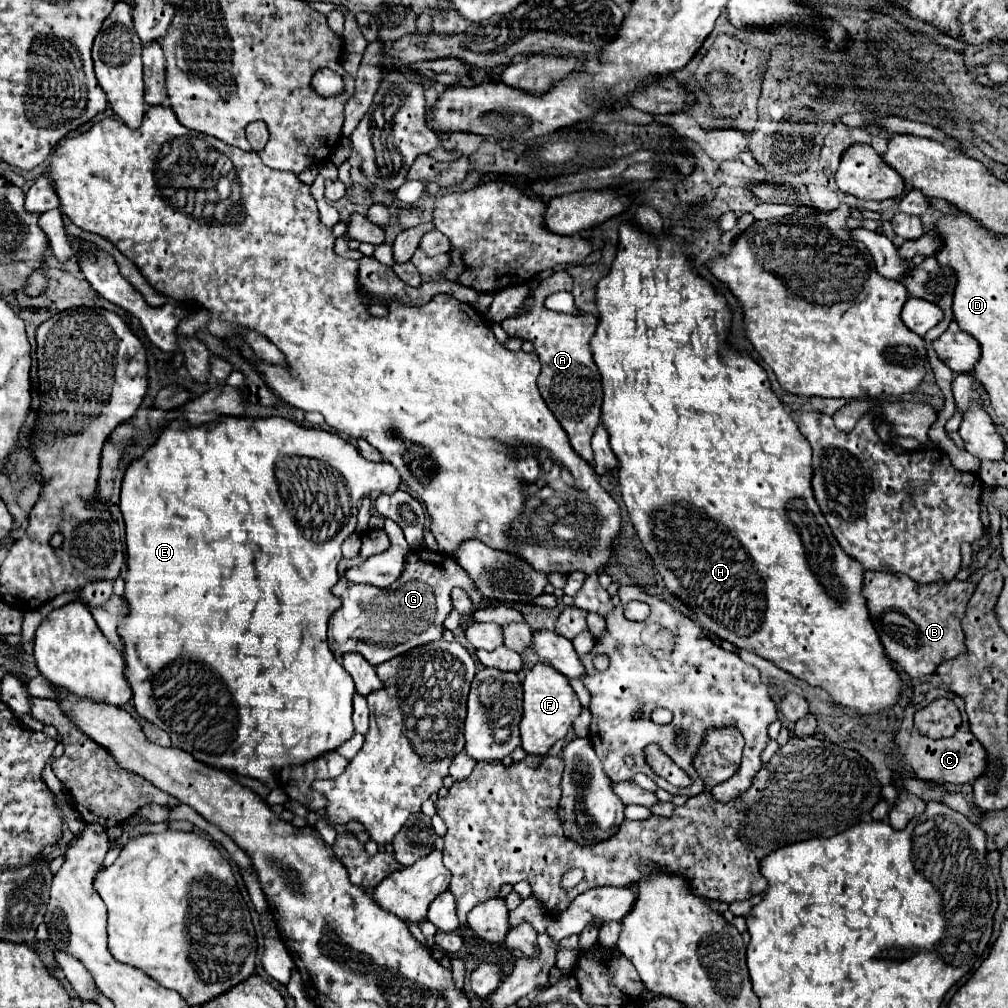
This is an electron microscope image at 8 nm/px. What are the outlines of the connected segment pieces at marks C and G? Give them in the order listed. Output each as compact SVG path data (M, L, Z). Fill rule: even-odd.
M931 689L927 693L927 699L919 705L909 705L905 709L905 717L903 717L903 723L901 723L901 729L897 731L895 735L895 743L899 747L899 753L903 757L903 761L913 769L915 777L919 779L929 779L929 781L943 781L943 783L953 783L953 785L961 785L961 783L973 783L983 771L985 771L985 749L983 745L973 737L971 729L969 729L969 721L967 721L967 713L965 713L965 701L955 695L953 691L945 691L945 689ZM937 697L949 697L955 701L955 705L959 707L961 711L961 717L963 717L963 723L959 727L959 731L949 737L949 739L929 739L929 737L923 737L923 735L917 735L913 733L913 713L921 707L925 707L929 701L937 699Z
M369 529L361 535L363 547L355 559L339 561L339 581L333 587L333 593L341 597L343 605L329 619L329 647L333 653L361 653L371 665L385 663L413 647L443 639L443 621L453 611L451 591L455 587L463 589L473 601L475 609L485 609L487 599L479 593L477 585L463 573L463 567L453 557L443 557L439 563L423 559L423 555L443 555L429 549L409 551L405 557L405 569L399 579L381 589L373 585L355 585L345 579L345 571L363 563L367 557L383 553L391 547L391 541L383 529Z

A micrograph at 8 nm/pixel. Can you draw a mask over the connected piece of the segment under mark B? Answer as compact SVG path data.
M865 571L863 579L863 597L885 653L913 679L931 675L943 661L963 653L965 635L959 623L973 589L971 581L953 579L951 583L919 585L907 575L885 571Z

